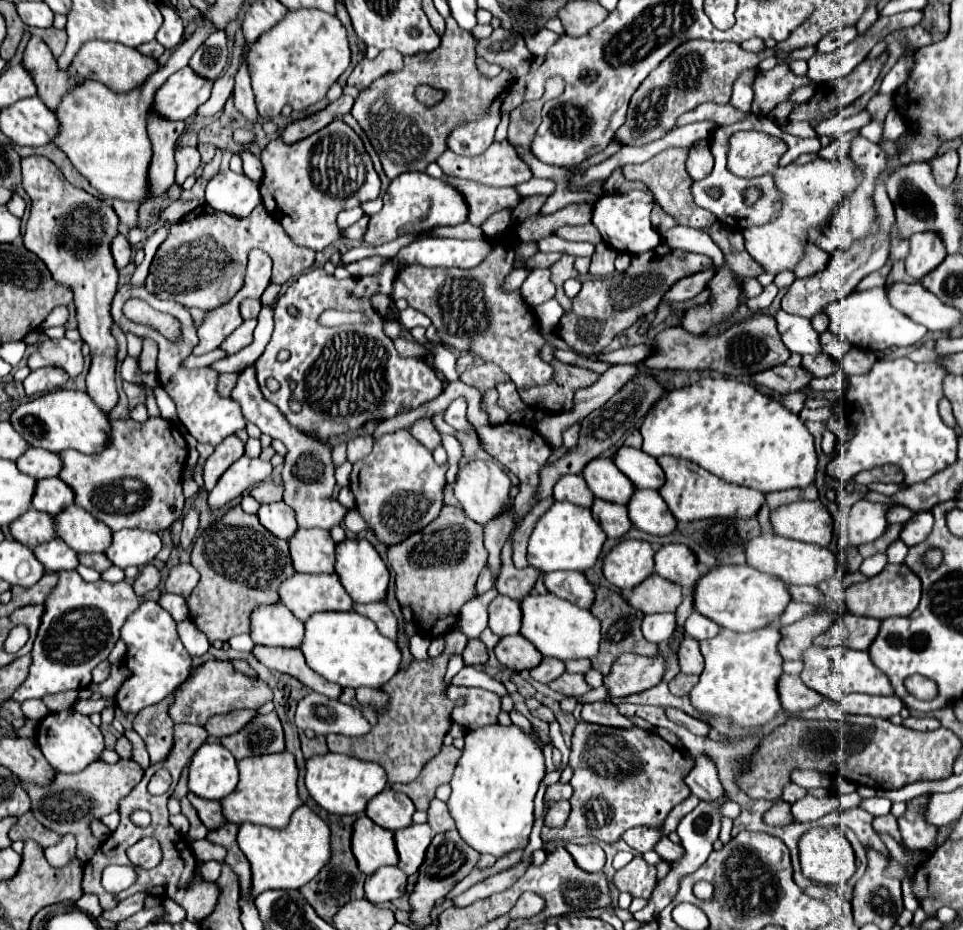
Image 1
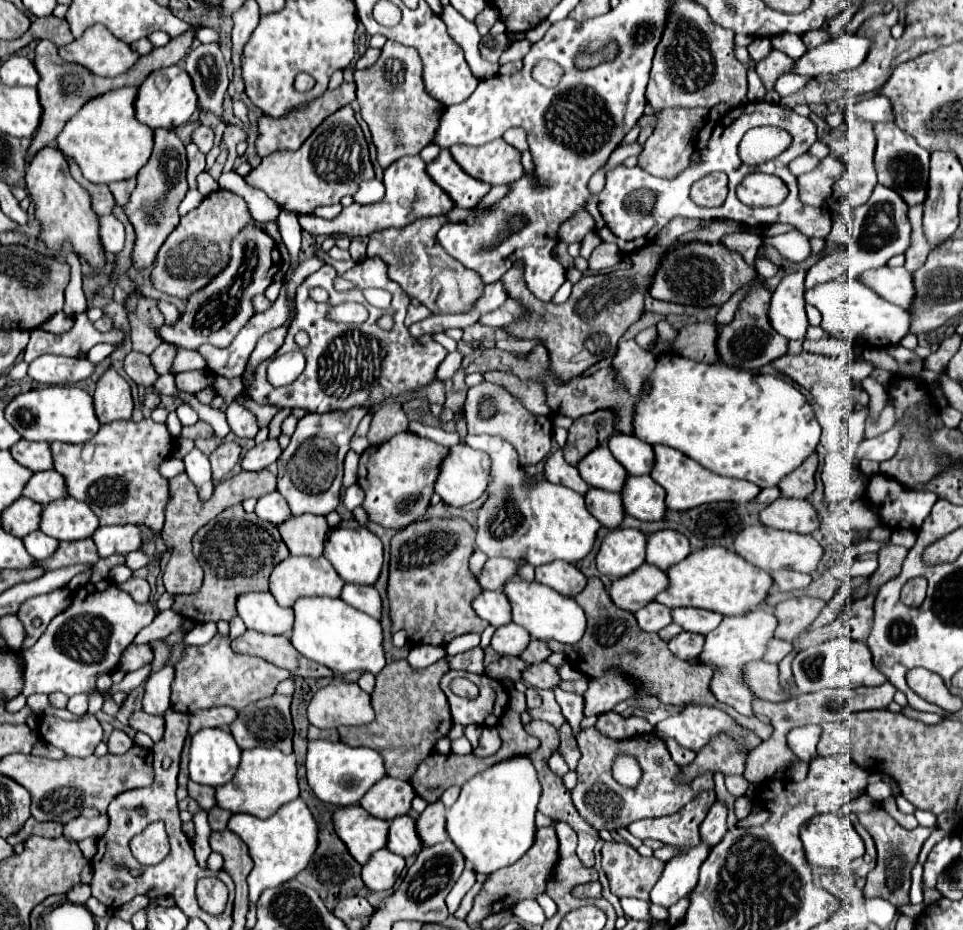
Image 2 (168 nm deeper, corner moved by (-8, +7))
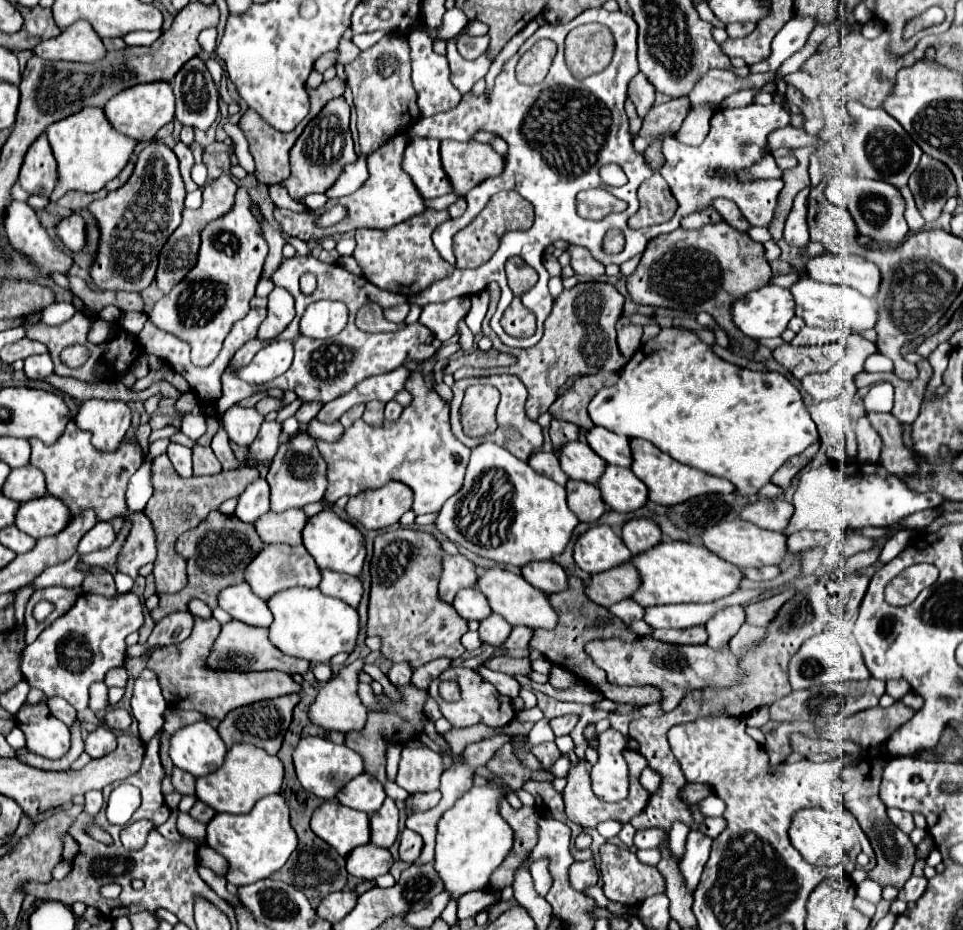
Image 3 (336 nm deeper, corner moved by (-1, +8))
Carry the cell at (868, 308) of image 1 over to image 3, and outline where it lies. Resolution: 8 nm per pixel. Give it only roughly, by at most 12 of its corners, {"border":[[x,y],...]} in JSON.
{"border":[[817,283],[791,285],[811,327],[859,335],[877,323],[877,295]]}

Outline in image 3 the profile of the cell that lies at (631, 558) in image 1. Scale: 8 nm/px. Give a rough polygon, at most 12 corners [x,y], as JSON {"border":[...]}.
{"border":[[609,525],[577,539],[573,557],[595,575],[627,563],[631,551]]}

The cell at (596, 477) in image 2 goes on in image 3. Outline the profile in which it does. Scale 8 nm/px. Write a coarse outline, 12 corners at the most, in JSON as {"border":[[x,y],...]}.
{"border":[[581,441],[559,451],[569,479],[599,483],[607,463]]}

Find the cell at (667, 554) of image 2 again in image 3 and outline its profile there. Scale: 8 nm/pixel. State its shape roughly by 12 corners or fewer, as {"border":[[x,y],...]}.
{"border":[[631,519],[621,533],[633,555],[641,555],[663,541],[651,519]]}

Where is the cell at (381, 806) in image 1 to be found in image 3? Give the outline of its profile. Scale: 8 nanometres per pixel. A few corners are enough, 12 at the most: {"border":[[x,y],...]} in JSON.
{"border":[[361,773],[337,793],[341,805],[371,815],[387,795]]}

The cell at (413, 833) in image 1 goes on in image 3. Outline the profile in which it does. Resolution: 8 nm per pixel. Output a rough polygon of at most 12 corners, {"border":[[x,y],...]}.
{"border":[[393,799],[371,817],[371,843],[389,849],[399,835]]}

